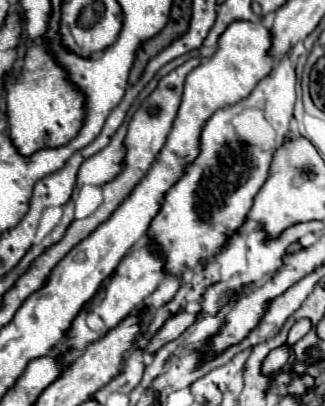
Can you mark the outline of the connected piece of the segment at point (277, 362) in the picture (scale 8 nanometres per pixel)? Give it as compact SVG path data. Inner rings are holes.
M282 346L282 348L276 348L268 354L268 358L264 360L264 366L262 366L262 372L276 372L284 366L284 362L288 360L288 350Z

